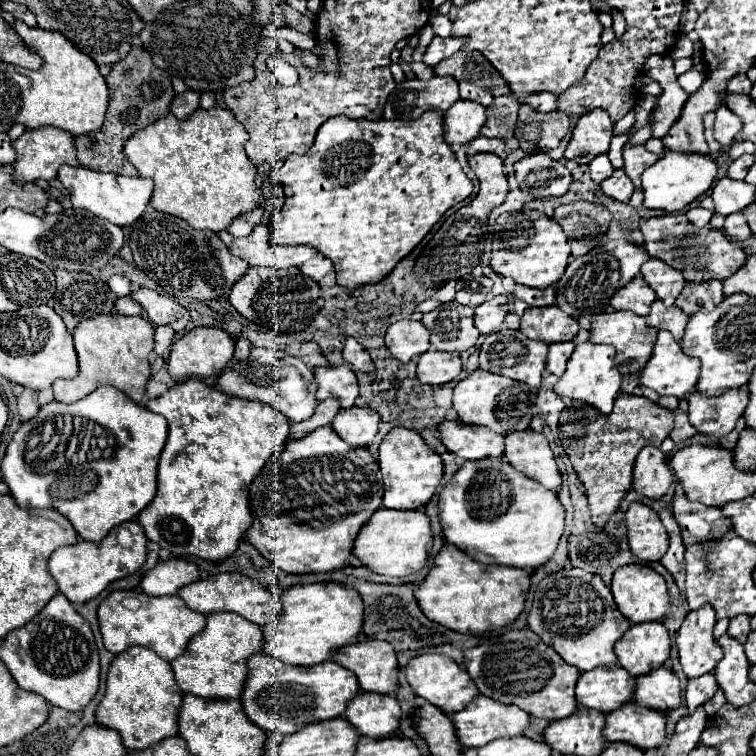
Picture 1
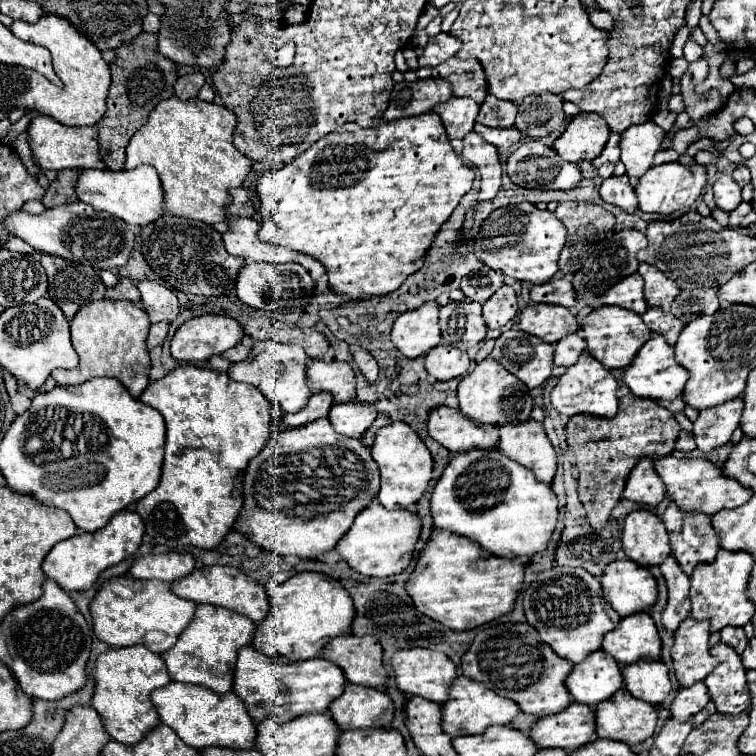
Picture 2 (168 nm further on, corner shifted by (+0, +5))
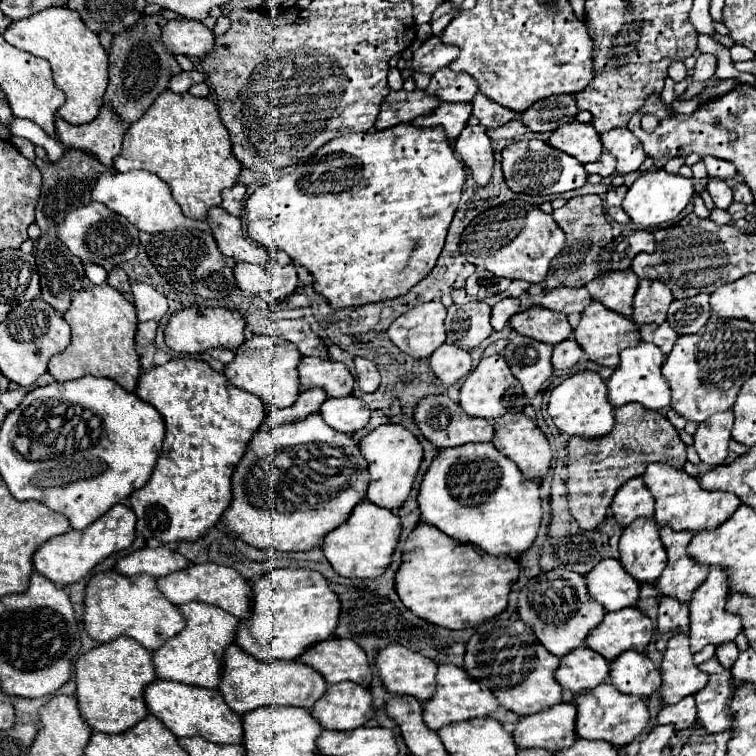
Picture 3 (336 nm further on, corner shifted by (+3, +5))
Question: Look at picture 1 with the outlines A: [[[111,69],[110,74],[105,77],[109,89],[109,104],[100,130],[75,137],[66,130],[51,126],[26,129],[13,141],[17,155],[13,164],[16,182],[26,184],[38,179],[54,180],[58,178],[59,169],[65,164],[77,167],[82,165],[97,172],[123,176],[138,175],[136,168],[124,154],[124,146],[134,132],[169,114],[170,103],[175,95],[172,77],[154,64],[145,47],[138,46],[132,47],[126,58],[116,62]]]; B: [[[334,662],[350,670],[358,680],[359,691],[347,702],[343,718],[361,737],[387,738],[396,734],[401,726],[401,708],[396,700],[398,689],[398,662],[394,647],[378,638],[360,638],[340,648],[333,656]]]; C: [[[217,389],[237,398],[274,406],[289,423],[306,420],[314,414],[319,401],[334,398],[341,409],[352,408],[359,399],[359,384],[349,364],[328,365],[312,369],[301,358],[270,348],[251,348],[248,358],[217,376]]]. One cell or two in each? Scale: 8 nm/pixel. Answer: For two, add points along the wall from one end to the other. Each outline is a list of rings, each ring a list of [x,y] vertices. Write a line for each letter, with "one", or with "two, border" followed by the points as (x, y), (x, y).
A: two, border (75, 137), (76, 157), (80, 165)
B: two, border (359, 691), (365, 690), (394, 695)
C: two, border (313, 369), (316, 385), (314, 395), (318, 401)

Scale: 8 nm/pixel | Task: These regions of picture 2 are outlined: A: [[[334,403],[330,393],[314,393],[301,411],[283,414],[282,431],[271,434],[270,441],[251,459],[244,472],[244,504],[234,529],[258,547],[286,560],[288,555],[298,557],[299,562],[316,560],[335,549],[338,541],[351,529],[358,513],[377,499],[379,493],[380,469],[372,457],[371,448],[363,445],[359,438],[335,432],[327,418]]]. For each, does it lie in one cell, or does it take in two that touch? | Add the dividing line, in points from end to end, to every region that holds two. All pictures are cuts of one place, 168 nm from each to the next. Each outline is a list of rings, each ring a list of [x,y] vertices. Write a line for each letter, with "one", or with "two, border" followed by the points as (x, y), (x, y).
A: two, border (326, 418), (323, 416), (301, 426), (282, 427)

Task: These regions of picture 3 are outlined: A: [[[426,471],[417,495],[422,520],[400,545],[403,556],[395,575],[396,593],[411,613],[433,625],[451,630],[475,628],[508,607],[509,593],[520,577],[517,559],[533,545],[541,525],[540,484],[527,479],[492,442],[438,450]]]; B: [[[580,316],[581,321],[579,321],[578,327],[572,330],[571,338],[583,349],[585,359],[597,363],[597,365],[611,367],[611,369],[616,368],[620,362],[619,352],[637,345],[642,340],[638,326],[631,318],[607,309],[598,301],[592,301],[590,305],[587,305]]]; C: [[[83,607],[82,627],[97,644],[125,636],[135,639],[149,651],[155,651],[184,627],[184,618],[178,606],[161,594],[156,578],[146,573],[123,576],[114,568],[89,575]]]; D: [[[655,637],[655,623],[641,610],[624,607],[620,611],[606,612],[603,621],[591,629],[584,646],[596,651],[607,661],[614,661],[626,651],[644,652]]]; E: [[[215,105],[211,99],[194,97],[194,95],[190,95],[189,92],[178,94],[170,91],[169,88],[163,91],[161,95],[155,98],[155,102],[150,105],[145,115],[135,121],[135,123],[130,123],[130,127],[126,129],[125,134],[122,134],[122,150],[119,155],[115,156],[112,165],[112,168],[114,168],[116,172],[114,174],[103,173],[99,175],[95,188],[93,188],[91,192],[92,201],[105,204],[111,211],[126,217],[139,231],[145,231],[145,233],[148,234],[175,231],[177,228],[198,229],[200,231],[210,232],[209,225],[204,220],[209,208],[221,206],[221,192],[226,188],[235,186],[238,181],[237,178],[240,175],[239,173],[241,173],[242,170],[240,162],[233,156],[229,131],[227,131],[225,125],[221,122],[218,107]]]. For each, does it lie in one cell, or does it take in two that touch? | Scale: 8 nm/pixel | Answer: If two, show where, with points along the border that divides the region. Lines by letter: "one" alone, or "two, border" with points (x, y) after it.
A: two, border (421, 521), (432, 524), (458, 542), (473, 544), (488, 554), (506, 554), (516, 559)
B: one
C: one
D: one
E: two, border (116, 172), (133, 169), (153, 172), (170, 188), (173, 200), (188, 218), (203, 220)

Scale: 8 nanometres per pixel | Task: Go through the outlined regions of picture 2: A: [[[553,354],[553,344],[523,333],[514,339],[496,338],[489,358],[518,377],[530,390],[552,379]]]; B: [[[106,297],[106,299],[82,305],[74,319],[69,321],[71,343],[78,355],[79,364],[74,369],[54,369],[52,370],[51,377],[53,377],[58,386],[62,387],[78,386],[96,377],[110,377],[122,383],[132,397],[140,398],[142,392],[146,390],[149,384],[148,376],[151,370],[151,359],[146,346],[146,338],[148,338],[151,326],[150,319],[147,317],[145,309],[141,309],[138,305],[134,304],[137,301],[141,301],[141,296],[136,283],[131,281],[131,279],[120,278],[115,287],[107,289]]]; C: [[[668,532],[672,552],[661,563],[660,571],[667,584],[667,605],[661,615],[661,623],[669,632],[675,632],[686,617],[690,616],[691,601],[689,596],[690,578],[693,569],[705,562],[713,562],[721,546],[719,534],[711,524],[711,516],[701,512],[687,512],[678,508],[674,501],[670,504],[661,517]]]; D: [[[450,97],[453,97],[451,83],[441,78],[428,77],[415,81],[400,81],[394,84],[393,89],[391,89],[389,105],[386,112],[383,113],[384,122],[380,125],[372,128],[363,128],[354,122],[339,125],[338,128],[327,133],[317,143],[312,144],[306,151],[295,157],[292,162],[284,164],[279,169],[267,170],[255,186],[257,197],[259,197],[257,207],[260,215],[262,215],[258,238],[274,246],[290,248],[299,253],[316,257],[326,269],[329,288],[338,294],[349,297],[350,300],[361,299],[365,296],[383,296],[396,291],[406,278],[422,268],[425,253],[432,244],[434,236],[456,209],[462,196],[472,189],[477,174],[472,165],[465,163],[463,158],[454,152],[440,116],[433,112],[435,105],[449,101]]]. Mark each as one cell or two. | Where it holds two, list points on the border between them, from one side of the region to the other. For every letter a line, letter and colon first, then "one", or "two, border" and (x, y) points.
A: one
B: two, border (106, 298), (113, 300), (125, 299), (133, 303)
C: two, border (672, 551), (678, 566), (688, 576)
D: two, border (432, 112), (428, 111), (414, 116), (384, 121)

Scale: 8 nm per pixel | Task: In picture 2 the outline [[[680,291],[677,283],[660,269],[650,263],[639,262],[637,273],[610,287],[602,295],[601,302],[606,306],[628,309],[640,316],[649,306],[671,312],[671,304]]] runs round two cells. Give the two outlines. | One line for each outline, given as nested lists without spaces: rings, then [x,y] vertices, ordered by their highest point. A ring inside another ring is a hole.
[[[639,262],[637,272],[644,278],[644,294],[648,305],[671,312],[671,304],[681,291],[677,283],[650,263]]]
[[[638,272],[626,277],[610,287],[602,295],[601,302],[603,305],[628,309],[642,316],[649,307],[644,294],[644,278]]]

